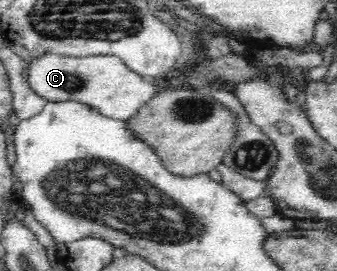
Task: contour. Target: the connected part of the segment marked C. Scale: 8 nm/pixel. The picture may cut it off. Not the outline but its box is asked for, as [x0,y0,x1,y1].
[24,53,158,120]

